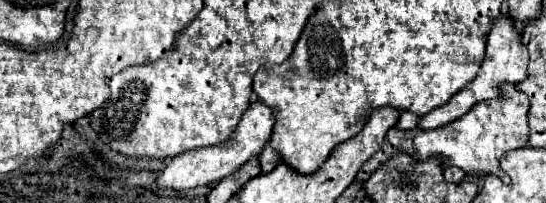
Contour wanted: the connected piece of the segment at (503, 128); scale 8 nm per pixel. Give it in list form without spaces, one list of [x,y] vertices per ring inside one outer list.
[[[513,85],[503,87],[503,95],[493,101],[481,101],[471,107],[469,113],[465,113],[461,119],[455,123],[449,123],[441,129],[409,129],[409,131],[399,131],[399,129],[389,129],[387,139],[389,143],[411,155],[417,161],[425,161],[429,157],[437,157],[443,167],[455,165],[463,169],[467,175],[497,175],[503,183],[511,183],[509,175],[501,171],[501,157],[513,149],[525,147],[529,141],[529,123],[527,123],[527,113],[529,113],[529,99]]]

